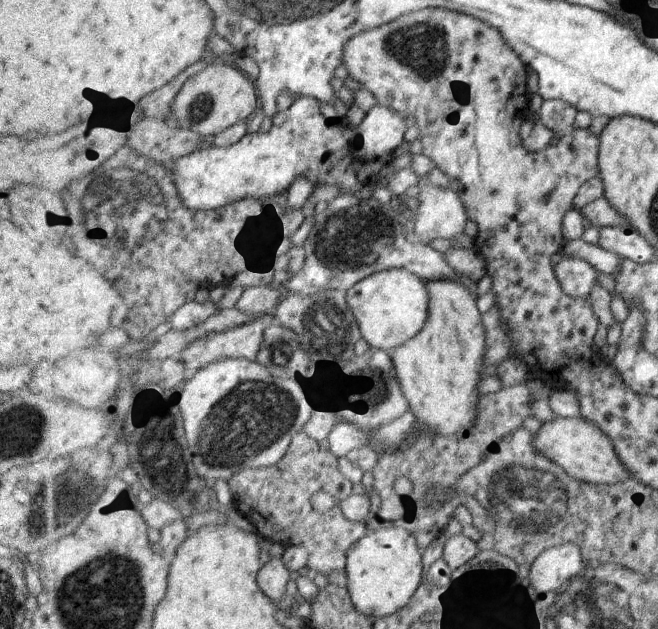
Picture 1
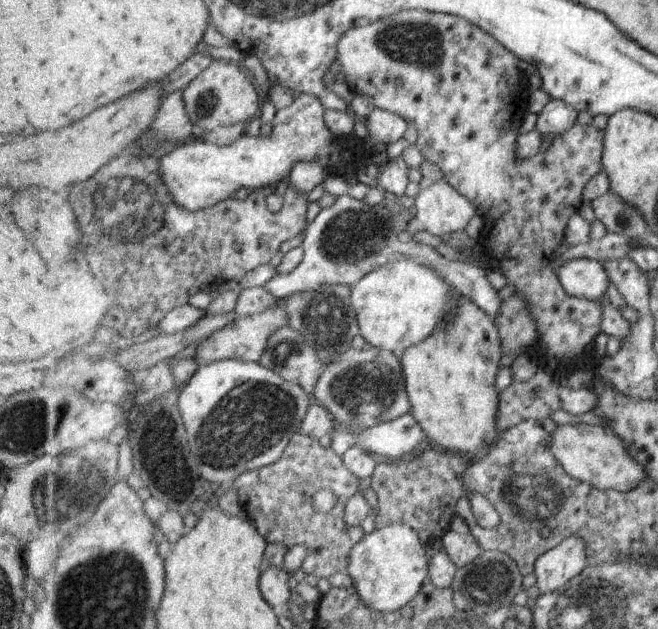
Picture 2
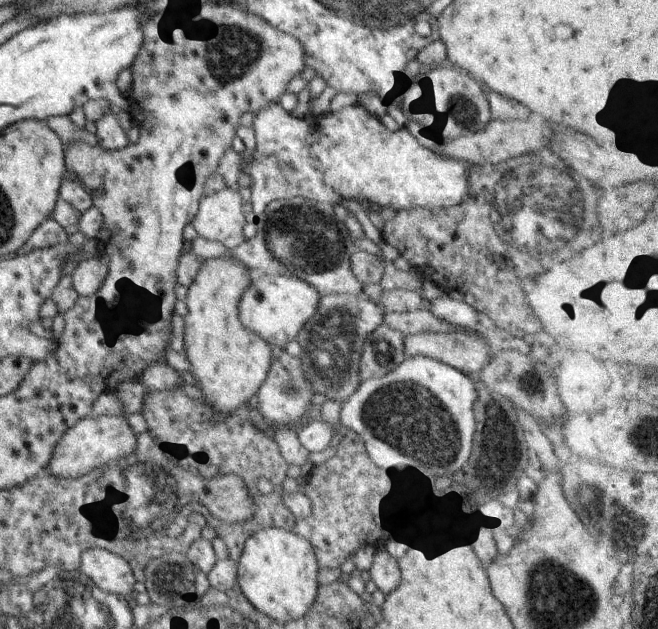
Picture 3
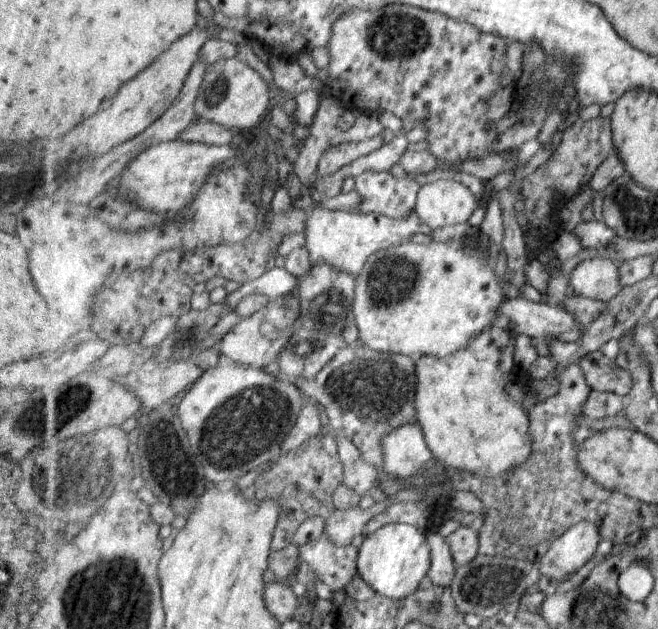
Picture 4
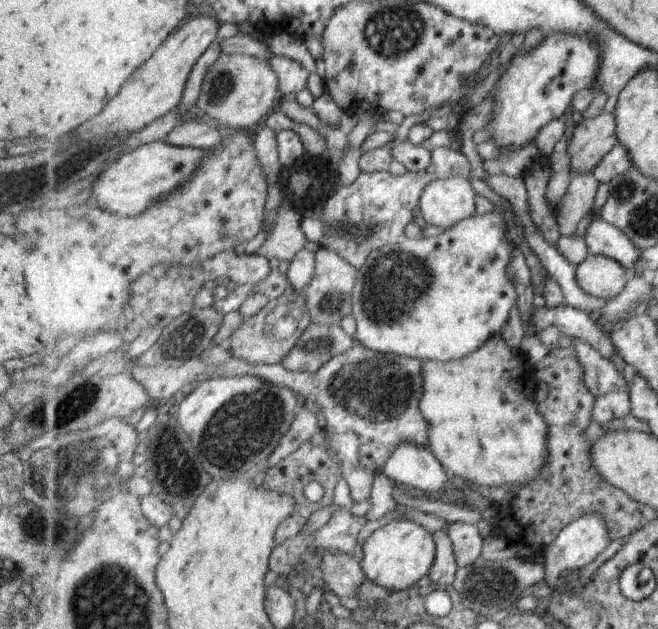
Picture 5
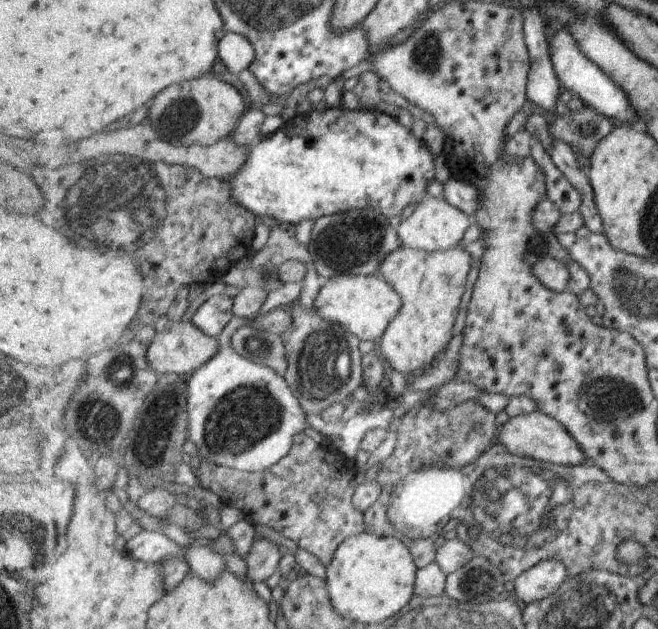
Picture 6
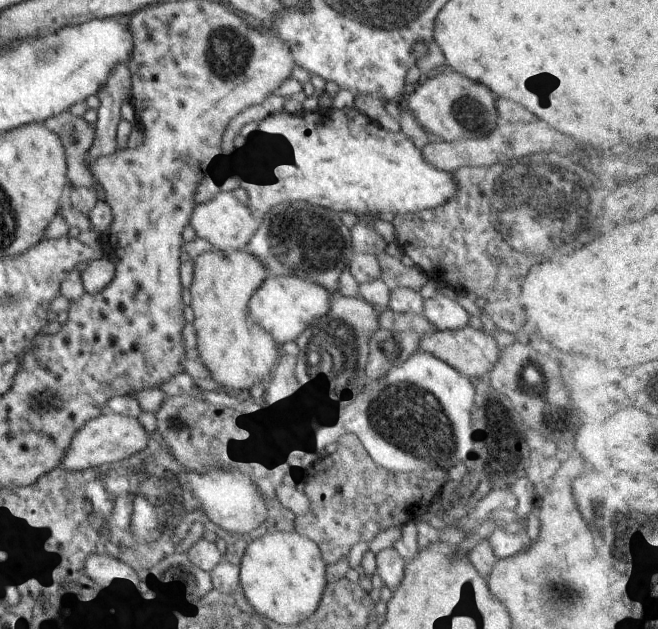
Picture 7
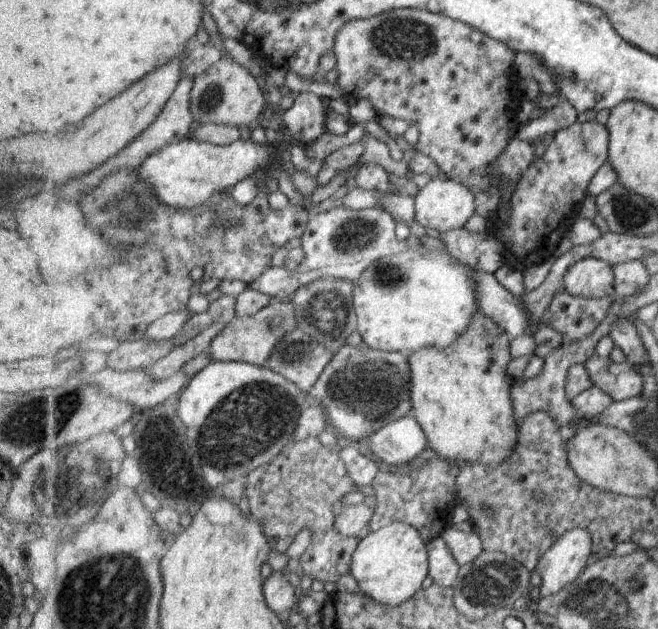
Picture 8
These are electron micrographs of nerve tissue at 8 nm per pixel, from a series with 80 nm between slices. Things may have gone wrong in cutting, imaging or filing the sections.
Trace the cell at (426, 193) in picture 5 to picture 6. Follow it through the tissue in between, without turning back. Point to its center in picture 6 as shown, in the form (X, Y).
(436, 226)

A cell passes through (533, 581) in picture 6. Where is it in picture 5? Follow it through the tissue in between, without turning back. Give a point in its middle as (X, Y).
(579, 544)

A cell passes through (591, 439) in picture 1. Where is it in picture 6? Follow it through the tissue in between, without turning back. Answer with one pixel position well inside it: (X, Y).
(535, 435)

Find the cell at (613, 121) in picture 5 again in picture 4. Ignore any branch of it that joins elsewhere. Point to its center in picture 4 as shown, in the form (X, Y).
(586, 145)

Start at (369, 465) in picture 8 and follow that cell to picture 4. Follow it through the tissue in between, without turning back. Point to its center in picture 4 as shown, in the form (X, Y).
(361, 477)

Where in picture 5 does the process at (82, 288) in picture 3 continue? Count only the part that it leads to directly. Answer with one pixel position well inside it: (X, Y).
(604, 277)

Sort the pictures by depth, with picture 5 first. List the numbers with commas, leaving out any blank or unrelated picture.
5, 4, 8, 2, 1, 3, 7, 6

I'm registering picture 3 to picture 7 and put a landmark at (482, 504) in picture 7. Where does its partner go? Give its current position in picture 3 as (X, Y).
(482, 504)

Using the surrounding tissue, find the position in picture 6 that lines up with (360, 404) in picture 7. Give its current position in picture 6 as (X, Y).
(297, 404)

